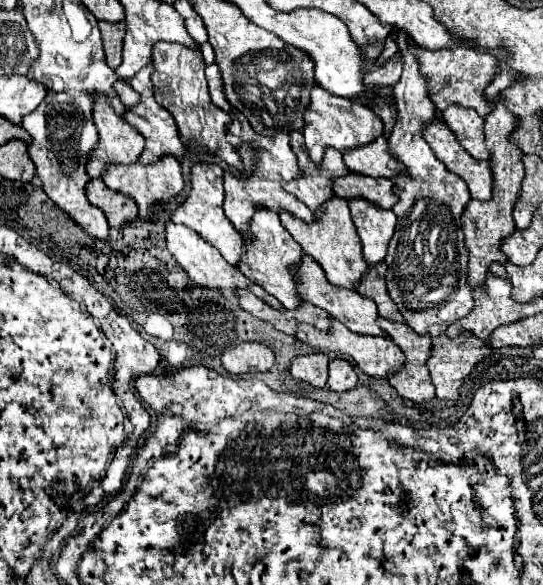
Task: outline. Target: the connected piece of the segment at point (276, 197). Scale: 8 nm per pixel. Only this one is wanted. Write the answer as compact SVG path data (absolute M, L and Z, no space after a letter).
M215 64L207 66L205 68L205 76L207 76L207 82L209 82L209 94L211 94L211 102L215 102L217 108L225 110L227 114L231 114L231 126L229 126L229 132L233 136L239 136L243 142L249 142L253 144L253 148L257 148L257 156L259 156L259 162L257 162L257 168L253 172L253 176L231 176L229 172L225 172L225 204L223 204L223 210L227 214L227 218L231 220L231 224L235 226L235 230L253 240L253 234L251 234L251 228L249 228L249 222L255 214L255 210L259 208L267 208L271 212L289 212L293 218L297 220L303 220L305 224L311 224L315 222L311 210L307 210L307 206L303 206L303 202L299 202L293 194L289 194L283 186L285 182L291 182L291 180L297 180L303 176L303 170L301 166L297 164L297 158L289 146L289 136L287 134L277 134L275 138L259 138L259 134L255 134L247 122L247 118L243 118L243 114L239 114L237 110L231 108L231 104L227 104L227 100L223 98L223 82L219 78L219 68Z

